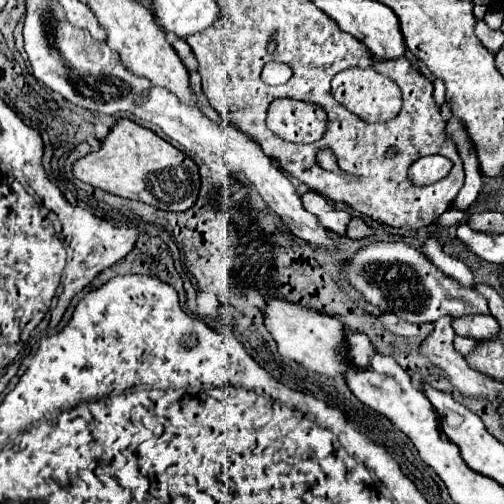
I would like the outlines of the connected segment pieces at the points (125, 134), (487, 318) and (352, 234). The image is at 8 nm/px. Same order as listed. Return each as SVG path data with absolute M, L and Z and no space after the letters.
M120 119L98 153L88 153L74 163L74 175L110 195L142 201L162 211L188 211L200 191L200 175L196 163L178 151L168 141L160 139L150 129L136 125L130 119Z
M464 315L454 317L452 327L456 335L472 337L472 339L488 339L496 335L496 319L492 315Z
M352 217L346 235L348 235L350 239L366 239L366 237L374 235L374 231L372 231L360 217Z

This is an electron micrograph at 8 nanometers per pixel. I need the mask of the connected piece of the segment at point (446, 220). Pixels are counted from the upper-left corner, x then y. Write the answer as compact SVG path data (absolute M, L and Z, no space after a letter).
M451 208L445 211L438 219L437 224L441 227L450 227L459 224L467 215L467 211Z

